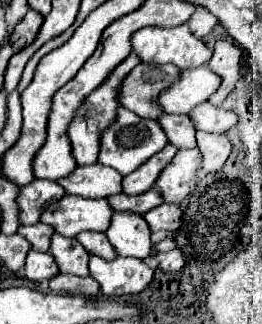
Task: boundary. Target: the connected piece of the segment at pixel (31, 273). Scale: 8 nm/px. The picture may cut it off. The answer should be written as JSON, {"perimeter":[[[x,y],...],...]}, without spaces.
{"perimeter":[[[31,249],[31,253],[27,255],[23,273],[31,281],[49,281],[55,273],[59,273],[59,267],[55,265],[55,259],[51,257],[51,253],[41,253]]]}

